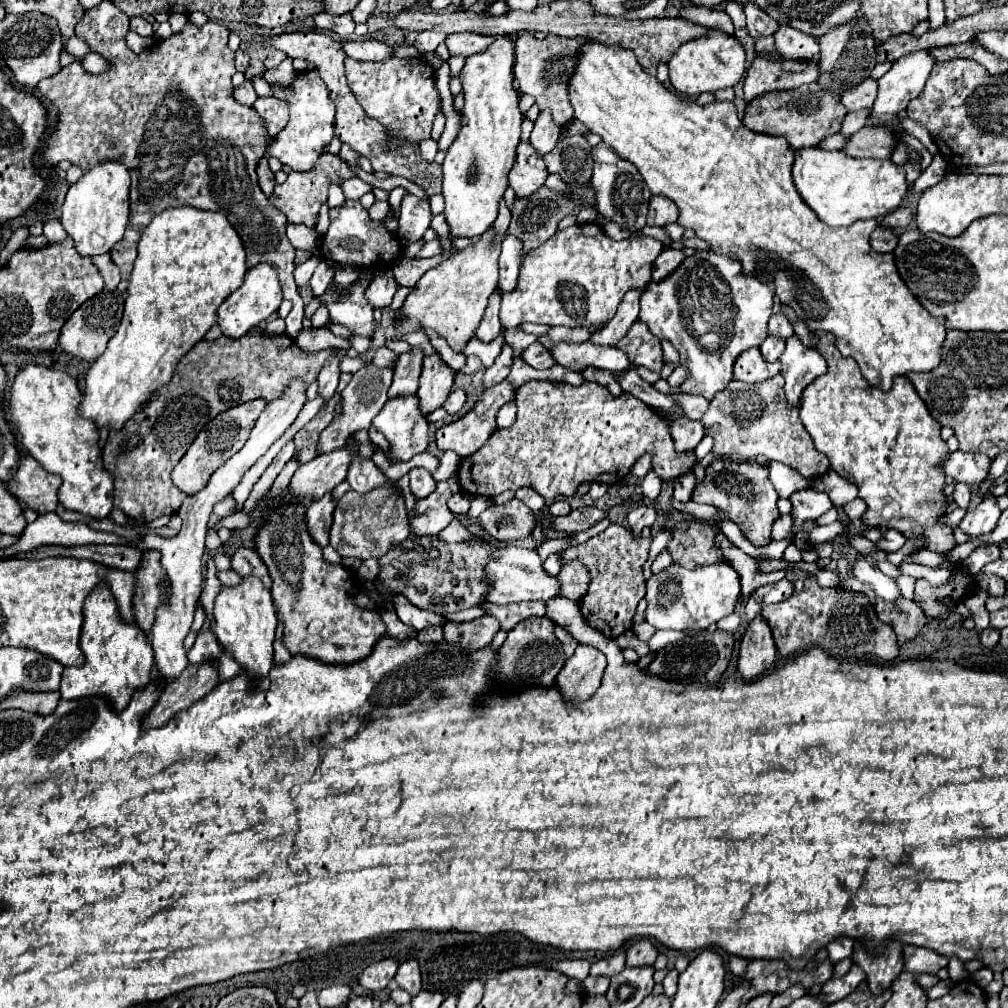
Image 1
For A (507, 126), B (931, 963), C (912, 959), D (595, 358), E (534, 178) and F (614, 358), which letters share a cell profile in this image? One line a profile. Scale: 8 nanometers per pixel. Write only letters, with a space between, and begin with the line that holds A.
A
B C
D F
E

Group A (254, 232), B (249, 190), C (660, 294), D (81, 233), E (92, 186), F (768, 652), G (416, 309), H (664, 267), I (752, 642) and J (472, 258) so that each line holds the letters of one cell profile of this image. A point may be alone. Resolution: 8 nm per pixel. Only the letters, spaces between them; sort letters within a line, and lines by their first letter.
A B
C
D E
F I
G J
H

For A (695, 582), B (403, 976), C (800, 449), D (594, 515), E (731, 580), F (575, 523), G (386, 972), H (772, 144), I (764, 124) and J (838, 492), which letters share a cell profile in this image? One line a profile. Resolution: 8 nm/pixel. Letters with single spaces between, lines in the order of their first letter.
A E
B
C
D F
G
H
I
J

